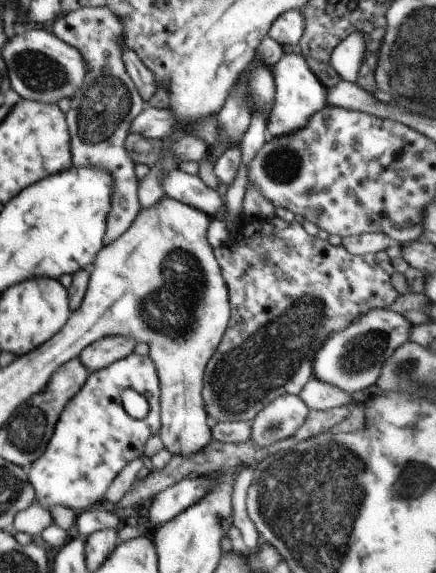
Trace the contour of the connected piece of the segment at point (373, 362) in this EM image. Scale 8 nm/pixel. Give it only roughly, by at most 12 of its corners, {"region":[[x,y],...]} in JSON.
{"region":[[373,309],[315,353],[317,381],[345,393],[378,383],[413,325]]}

